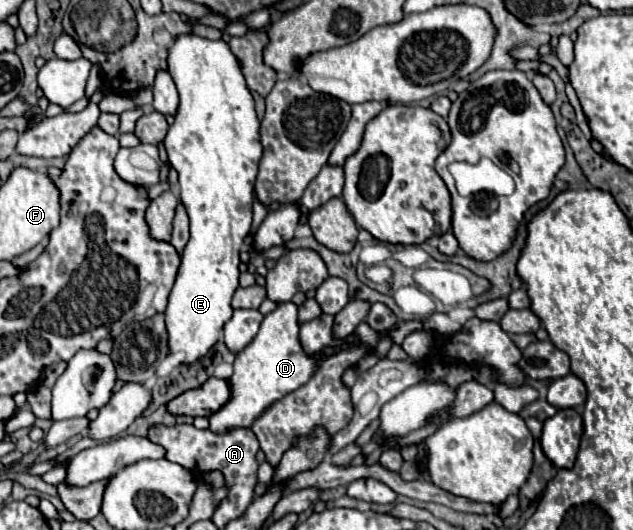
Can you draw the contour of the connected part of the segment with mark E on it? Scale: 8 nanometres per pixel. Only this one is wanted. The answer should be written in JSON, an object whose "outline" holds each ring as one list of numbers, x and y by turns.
{"outline":[[178,34,168,50,168,72,176,82,180,106,176,120,164,140,168,160,180,178,180,200,190,216,190,240,182,254,176,284,168,298,166,326,170,334,170,352,182,350,186,364,206,356,218,340,218,332,232,318,232,294,238,288,240,248,252,228,252,190,260,160,260,136,254,100,236,56,224,40,206,40,196,34]]}

